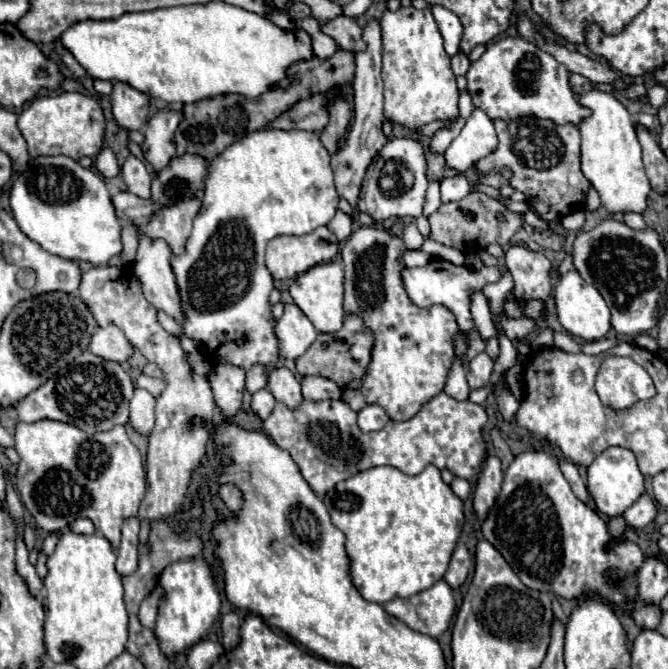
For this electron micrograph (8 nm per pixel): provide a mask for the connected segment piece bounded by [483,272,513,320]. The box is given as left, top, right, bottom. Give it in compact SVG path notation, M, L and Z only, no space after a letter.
M509 272L503 274L501 282L497 282L497 284L485 284L483 294L489 298L491 312L493 312L493 320L497 320L497 316L501 314L501 302L503 302L503 298L507 296L507 292L509 292L511 288L513 288L513 280L511 280Z

